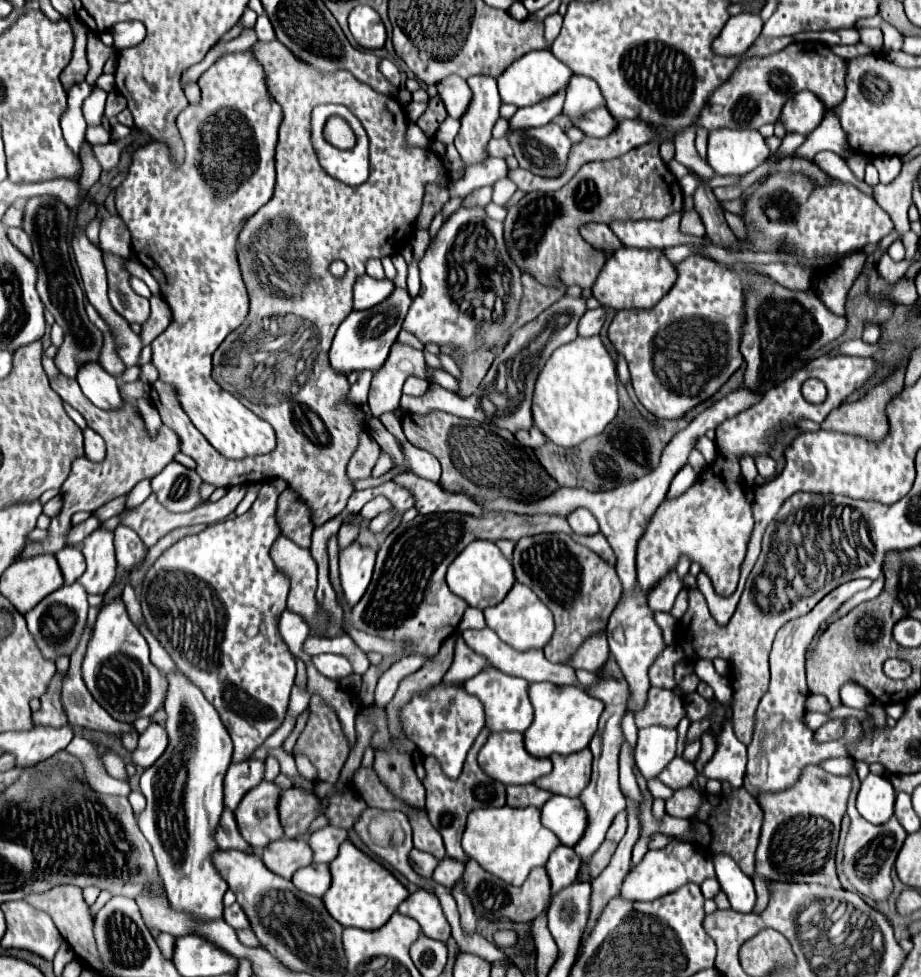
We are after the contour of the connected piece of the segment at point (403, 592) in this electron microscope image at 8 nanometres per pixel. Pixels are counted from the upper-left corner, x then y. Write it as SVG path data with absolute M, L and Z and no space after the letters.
M484 511L482 517L468 513L418 515L410 523L400 523L380 545L372 583L360 603L352 607L350 615L344 619L342 633L350 631L352 627L370 635L380 635L384 639L414 639L414 645L420 647L422 655L436 655L442 641L458 629L458 623L468 607L454 593L450 593L444 581L448 565L472 541L510 539L518 543L522 537L540 533L572 535L572 529L562 515L520 515L498 511Z

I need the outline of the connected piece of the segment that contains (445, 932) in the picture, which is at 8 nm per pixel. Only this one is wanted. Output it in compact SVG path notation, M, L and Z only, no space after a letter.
M418 889L406 901L400 903L398 911L402 915L416 919L420 923L424 935L444 941L444 943L450 939L450 923L446 921L442 905L434 893Z

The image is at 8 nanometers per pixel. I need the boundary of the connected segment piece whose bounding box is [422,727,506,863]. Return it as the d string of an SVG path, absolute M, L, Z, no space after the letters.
M484 727L480 731L480 735L476 737L474 745L470 747L466 763L464 763L464 769L462 769L462 775L458 779L448 779L444 775L444 771L440 769L440 763L434 757L426 757L424 759L426 777L424 777L422 785L426 789L426 811L428 811L428 817L430 817L432 825L436 827L436 831L444 839L446 857L462 861L462 863L468 863L468 855L464 853L464 849L460 845L468 813L474 811L474 809L480 809L480 807L504 807L506 805L506 785L500 783L500 781L496 781L496 779L492 779L490 775L486 775L480 769L478 761L476 761L476 755L478 755L480 747L486 743L488 735L490 735L490 731Z

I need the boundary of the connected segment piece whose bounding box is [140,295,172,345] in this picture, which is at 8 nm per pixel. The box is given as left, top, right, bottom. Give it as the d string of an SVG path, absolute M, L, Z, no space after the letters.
M152 295L150 305L152 305L150 319L142 325L142 333L140 333L144 345L150 345L162 331L166 331L166 327L172 321L172 311L170 311L168 303L160 295Z

